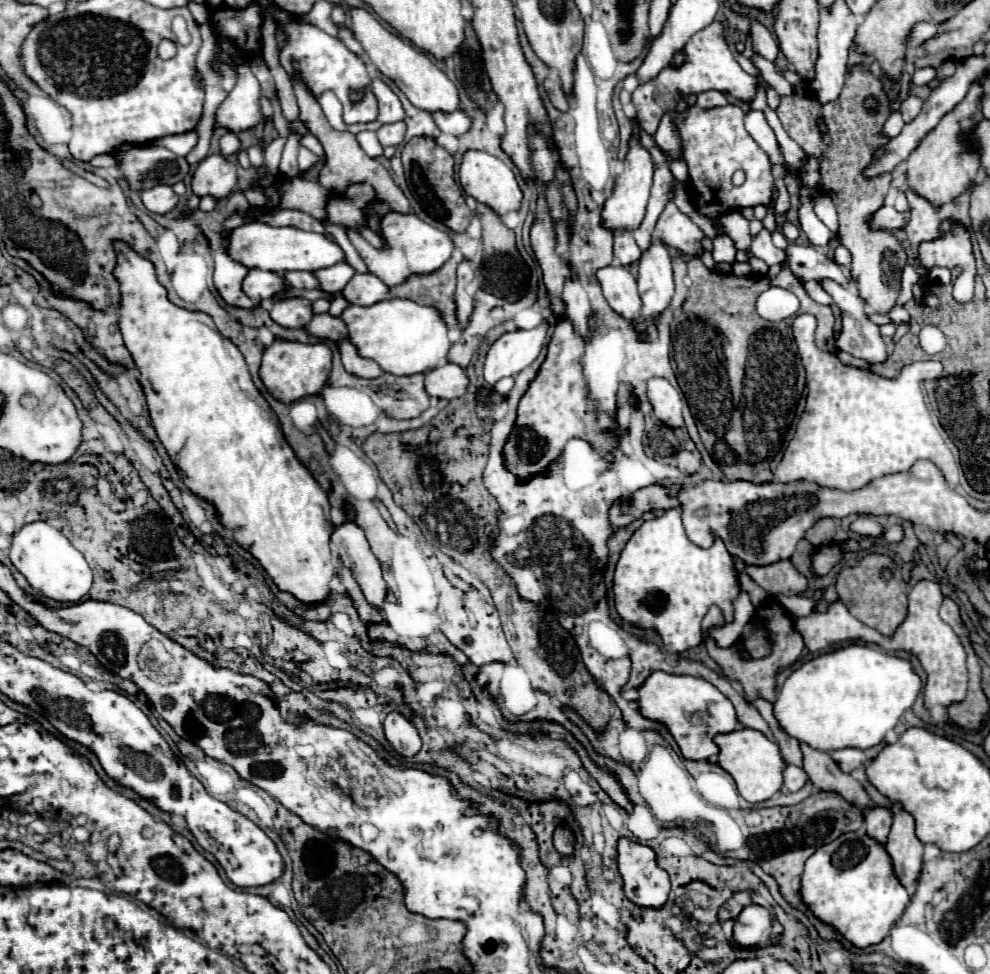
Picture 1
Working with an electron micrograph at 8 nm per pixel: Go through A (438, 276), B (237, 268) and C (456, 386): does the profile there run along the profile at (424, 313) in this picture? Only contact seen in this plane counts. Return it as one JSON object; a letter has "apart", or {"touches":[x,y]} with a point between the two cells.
{"A":{"touches":[423,304]},"B":"apart","C":{"touches":[434,368]}}

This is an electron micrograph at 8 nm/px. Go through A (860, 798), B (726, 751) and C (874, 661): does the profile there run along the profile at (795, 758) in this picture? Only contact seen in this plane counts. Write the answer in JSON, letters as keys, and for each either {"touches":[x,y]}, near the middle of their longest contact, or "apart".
{"A":{"touches":[802,755]},"B":{"touches":[780,752]},"C":{"touches":[789,735]}}

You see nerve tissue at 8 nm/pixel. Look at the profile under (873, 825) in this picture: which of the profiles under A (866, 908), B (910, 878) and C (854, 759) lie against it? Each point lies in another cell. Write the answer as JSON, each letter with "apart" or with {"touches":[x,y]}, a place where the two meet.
{"A":{"touches":[873,838]},"B":{"touches":[890,827]},"C":"apart"}

